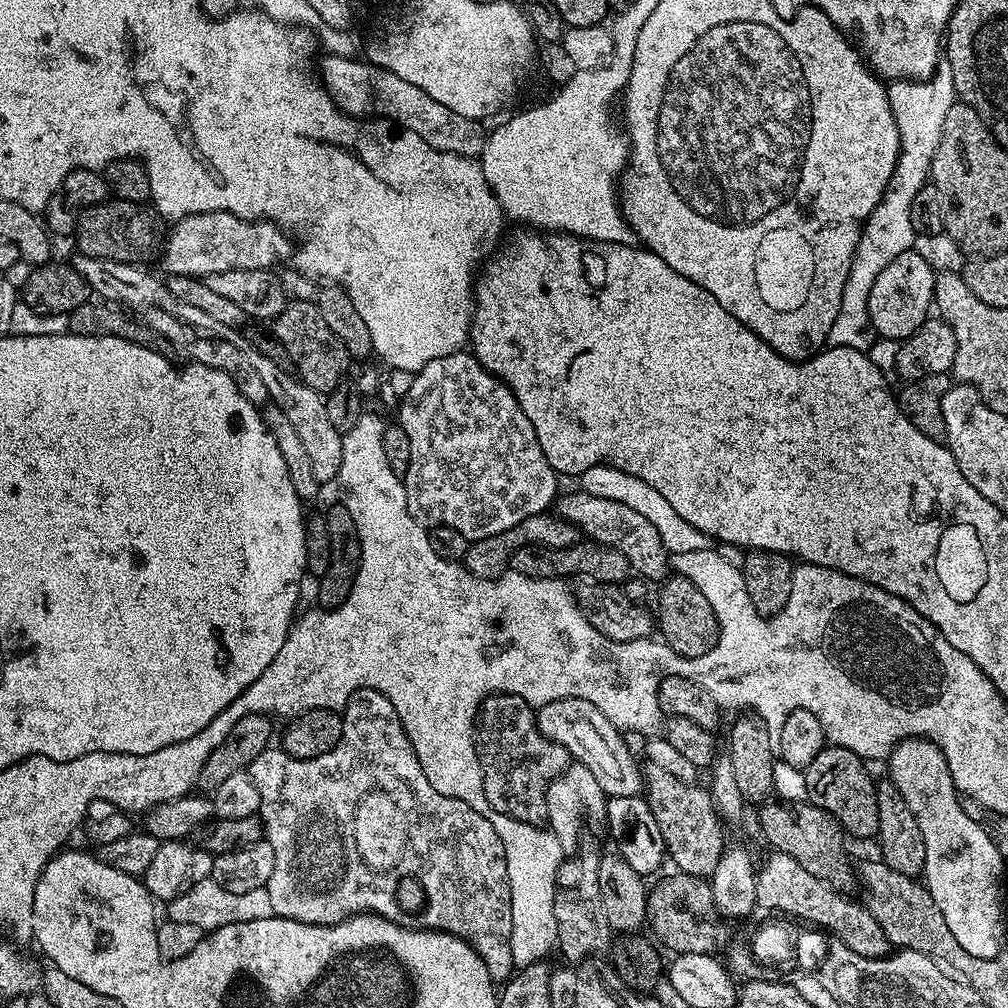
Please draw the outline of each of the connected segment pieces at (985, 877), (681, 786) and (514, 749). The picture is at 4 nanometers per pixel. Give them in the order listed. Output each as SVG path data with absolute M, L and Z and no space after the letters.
M909 738L900 741L887 757L887 775L892 784L898 786L898 794L906 798L906 806L910 806L914 818L918 822L918 830L922 830L922 842L926 846L926 862L922 873L922 883L928 889L930 898L934 898L934 906L942 910L942 918L946 918L946 926L954 938L958 938L958 946L966 950L974 958L993 960L1005 951L1004 944L1004 868L1006 862L994 850L994 842L978 826L978 822L970 822L966 818L966 810L962 803L961 793L954 786L954 778L950 774L950 766L944 757L944 751L931 740Z
M653 764L643 765L642 792L654 814L654 822L658 822L658 830L662 830L667 859L673 860L681 872L708 878L720 861L720 853L724 851L726 841L720 837L720 828L716 825L718 813L711 791L707 787L699 788L698 785L696 782L682 782L682 778L674 778L674 774Z
M496 693L480 704L473 725L476 757L483 776L483 793L496 813L516 821L541 825L547 821L546 790L572 759L564 746L542 735L535 709L521 696Z

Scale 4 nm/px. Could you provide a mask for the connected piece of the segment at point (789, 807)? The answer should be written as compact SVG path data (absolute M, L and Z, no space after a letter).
M779 798L761 803L759 808L760 832L773 844L775 851L794 858L803 869L814 874L815 878L825 880L837 891L843 894L852 892L854 868L848 865L848 856L844 853L846 836L829 812L807 802L793 804Z

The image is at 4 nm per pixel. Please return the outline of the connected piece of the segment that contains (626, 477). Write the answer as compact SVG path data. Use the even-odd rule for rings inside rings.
M596 464L590 470L580 473L578 483L580 483L578 484L579 491L594 494L594 498L611 498L613 502L622 502L622 506L630 506L630 510L642 514L642 518L646 518L654 526L654 530L658 530L669 553L687 554L690 550L706 550L713 547L714 541L706 534L702 534L702 530L694 530L694 526L690 526L686 518L681 518L672 509L670 502L666 502L666 498L662 498L662 494L654 490L654 486L646 486L642 478L634 478L634 474L626 474L626 470Z

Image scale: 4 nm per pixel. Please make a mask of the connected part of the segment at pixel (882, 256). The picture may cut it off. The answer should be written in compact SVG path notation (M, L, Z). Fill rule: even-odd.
M941 62L928 80L894 80L887 89L890 110L898 126L900 153L888 188L878 206L869 214L854 250L850 274L846 274L846 282L842 286L842 306L838 306L838 318L834 318L834 326L830 326L828 335L828 344L833 348L868 352L871 344L877 343L878 337L870 322L870 289L874 287L878 274L882 274L882 270L886 270L898 254L913 251L915 244L912 243L917 243L918 237L910 222L910 205L914 203L914 194L929 183L934 154L946 126L946 114L950 106L958 102L954 78L947 62Z

